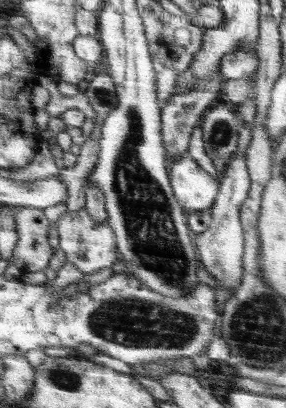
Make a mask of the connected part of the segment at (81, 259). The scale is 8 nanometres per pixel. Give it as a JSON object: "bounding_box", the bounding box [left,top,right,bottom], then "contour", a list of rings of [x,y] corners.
{"bounding_box":[57,209,118,274],"contour":[[[84,209],[71,213],[67,211],[57,221],[60,244],[67,254],[67,262],[72,262],[85,274],[93,274],[101,268],[111,267],[117,260],[118,244],[111,225],[107,221],[102,223],[94,222],[96,220]]]}

